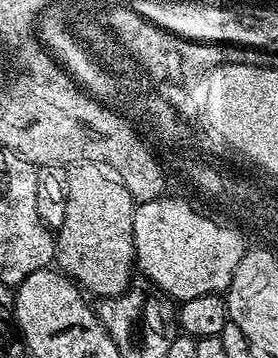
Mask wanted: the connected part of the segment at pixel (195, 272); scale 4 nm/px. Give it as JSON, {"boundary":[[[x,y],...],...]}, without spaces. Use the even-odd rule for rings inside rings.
{"boundary":[[[160,196],[140,203],[135,216],[141,274],[149,277],[160,293],[182,303],[195,296],[228,291],[235,268],[239,268],[239,260],[247,249],[240,229],[232,225],[220,226],[204,218],[199,211],[192,210],[181,196]]]}

